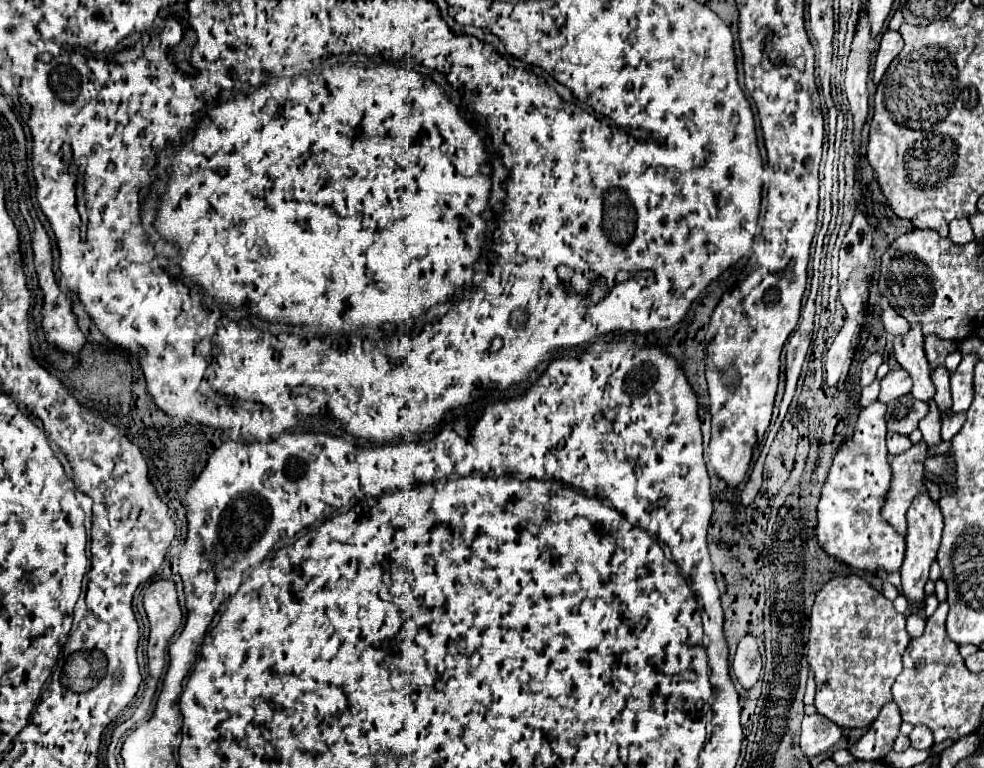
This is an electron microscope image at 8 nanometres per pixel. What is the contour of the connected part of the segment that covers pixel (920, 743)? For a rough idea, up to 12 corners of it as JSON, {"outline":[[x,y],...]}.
{"outline":[[914,726],[910,742],[918,750],[934,744],[930,728]]}

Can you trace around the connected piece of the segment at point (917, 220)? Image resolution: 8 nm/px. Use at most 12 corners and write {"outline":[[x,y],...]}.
{"outline":[[926,208],[912,218],[916,228],[932,228],[948,236],[948,222],[936,208]]}

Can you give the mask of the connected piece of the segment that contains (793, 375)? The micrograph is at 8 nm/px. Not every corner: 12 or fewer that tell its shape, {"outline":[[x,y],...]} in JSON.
{"outline":[[806,302],[796,332],[786,344],[786,402],[796,390],[812,342],[814,312]]}

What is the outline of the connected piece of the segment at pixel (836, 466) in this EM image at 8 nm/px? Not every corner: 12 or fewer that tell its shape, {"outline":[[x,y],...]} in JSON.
{"outline":[[886,406],[860,410],[818,502],[818,546],[898,572]]}

